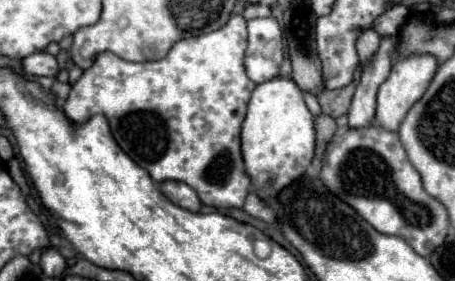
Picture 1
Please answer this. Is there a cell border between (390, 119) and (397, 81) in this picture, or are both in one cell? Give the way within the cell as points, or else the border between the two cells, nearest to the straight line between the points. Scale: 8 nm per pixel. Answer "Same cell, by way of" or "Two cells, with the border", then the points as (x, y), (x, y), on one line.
Same cell, by way of (395, 100)

